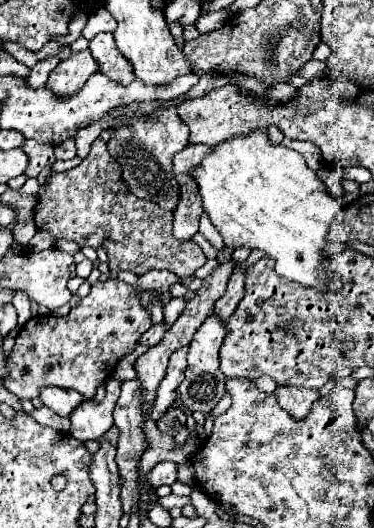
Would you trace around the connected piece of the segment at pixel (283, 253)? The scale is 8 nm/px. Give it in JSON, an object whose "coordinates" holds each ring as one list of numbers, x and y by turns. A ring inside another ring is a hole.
{"coordinates":[[259,130,255,134,217,144,213,152,205,156,201,168,193,170,193,176,201,190,203,208,209,214,213,226,223,236,227,248,235,250,245,246,249,250,261,250,275,260,275,272,279,276,305,286,313,286,319,292,341,290,339,276,331,276,331,278,323,276,325,256,321,254,327,244,327,232,331,230,331,224,335,222,335,216,341,210,341,204,335,196,329,194,327,186,305,164,305,158,301,154,281,144,277,146,269,144,267,130]]}

